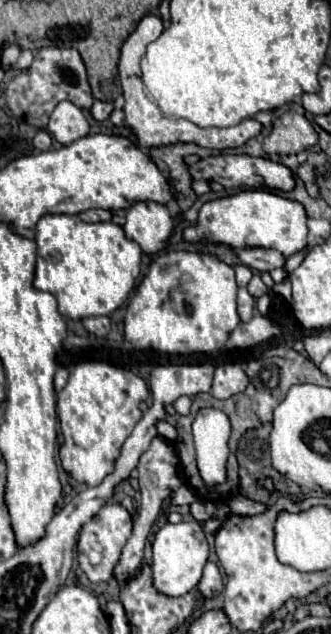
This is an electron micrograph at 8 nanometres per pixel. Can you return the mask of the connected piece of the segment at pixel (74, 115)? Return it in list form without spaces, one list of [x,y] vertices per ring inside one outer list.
[[[61,101],[51,113],[47,129],[59,143],[69,145],[89,133],[89,123],[77,105],[71,101]]]

